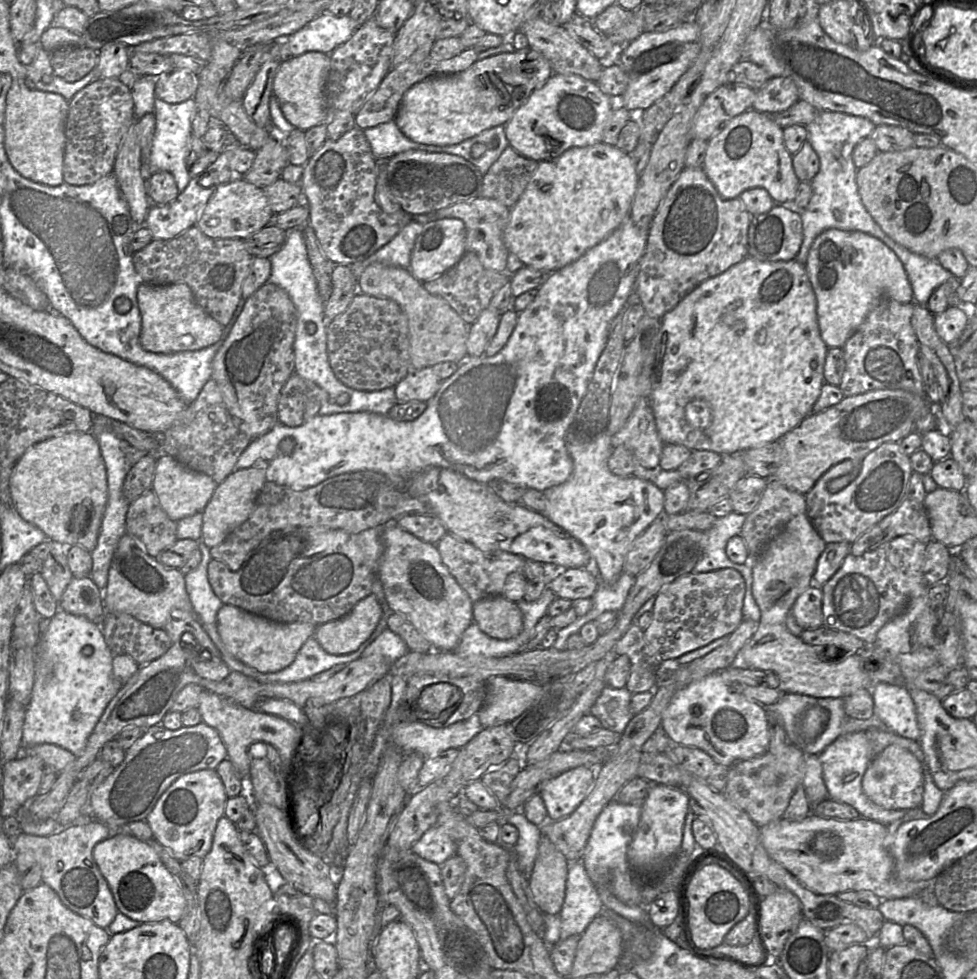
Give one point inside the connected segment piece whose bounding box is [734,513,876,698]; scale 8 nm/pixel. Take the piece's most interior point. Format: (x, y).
(784, 570)

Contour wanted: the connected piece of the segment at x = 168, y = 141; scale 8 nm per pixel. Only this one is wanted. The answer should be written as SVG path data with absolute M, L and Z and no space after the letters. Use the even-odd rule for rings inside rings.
M155 98L154 115L156 118L156 130L152 141L149 159L146 162L146 177L158 171L171 173L177 184L179 193L184 191L192 179L187 168L186 159L189 155L188 141L192 135L191 122L196 112L194 98L182 103L169 104L159 98Z

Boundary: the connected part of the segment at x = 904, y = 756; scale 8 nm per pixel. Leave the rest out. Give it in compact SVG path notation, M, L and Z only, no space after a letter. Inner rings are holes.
M893 744L872 760L863 776L862 789L871 801L884 809L911 810L921 807L924 782L923 767L917 757L908 749Z

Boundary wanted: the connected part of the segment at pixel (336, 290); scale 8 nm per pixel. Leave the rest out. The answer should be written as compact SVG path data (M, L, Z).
M335 265L332 271L332 294L324 307L326 319L332 321L344 313L358 292L358 279L350 266Z

